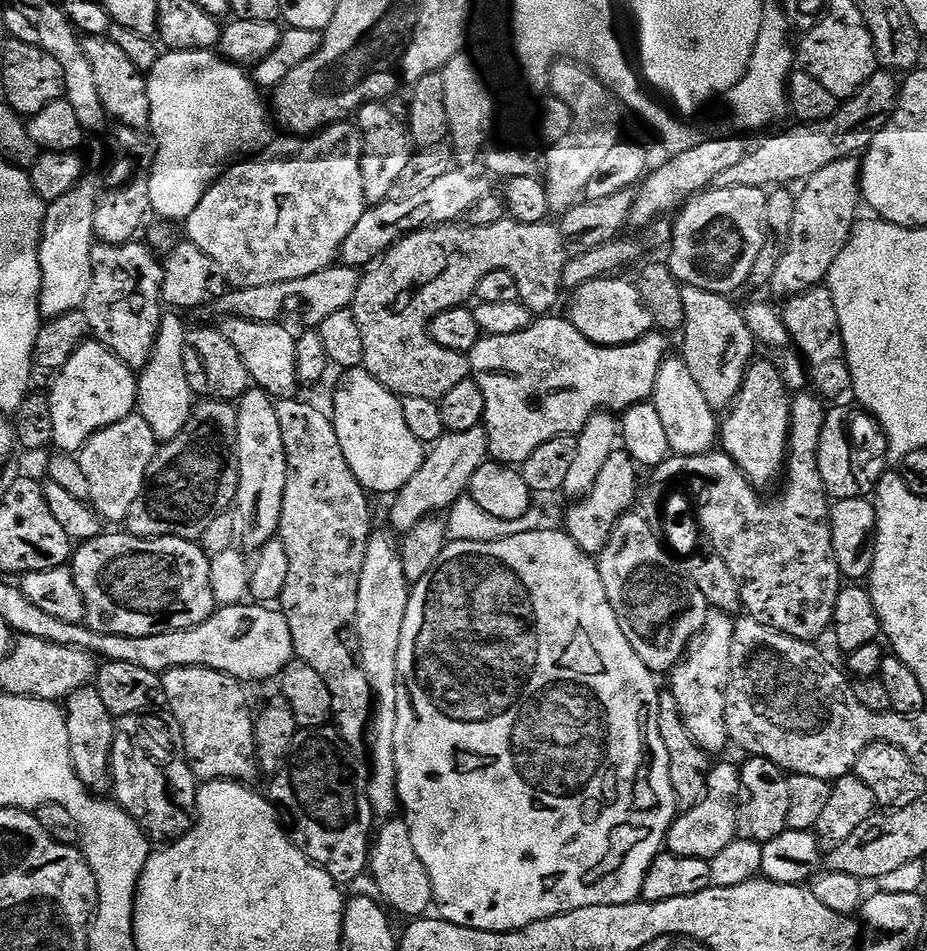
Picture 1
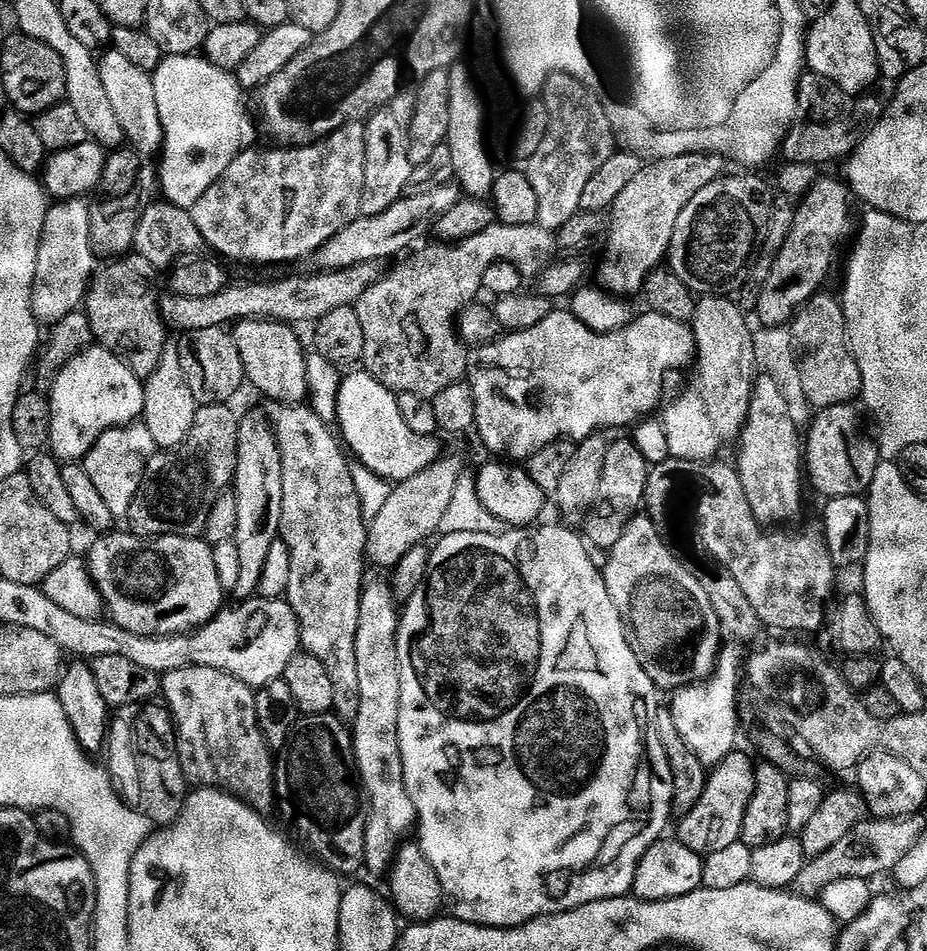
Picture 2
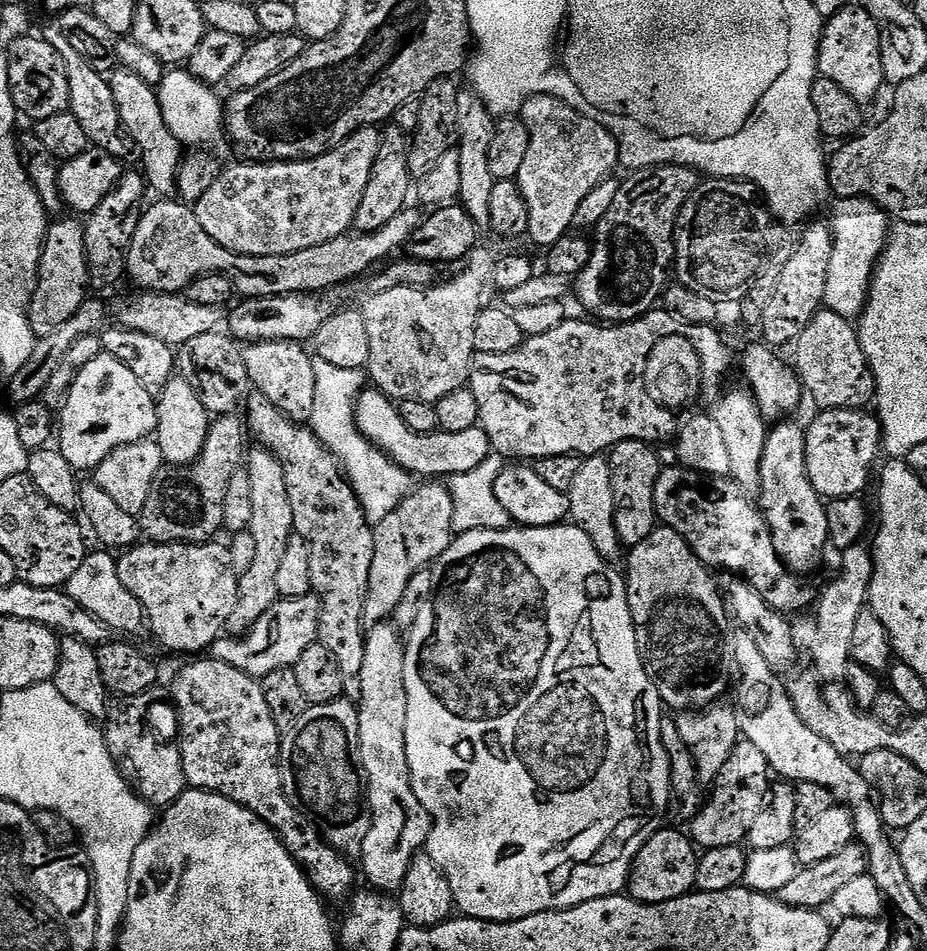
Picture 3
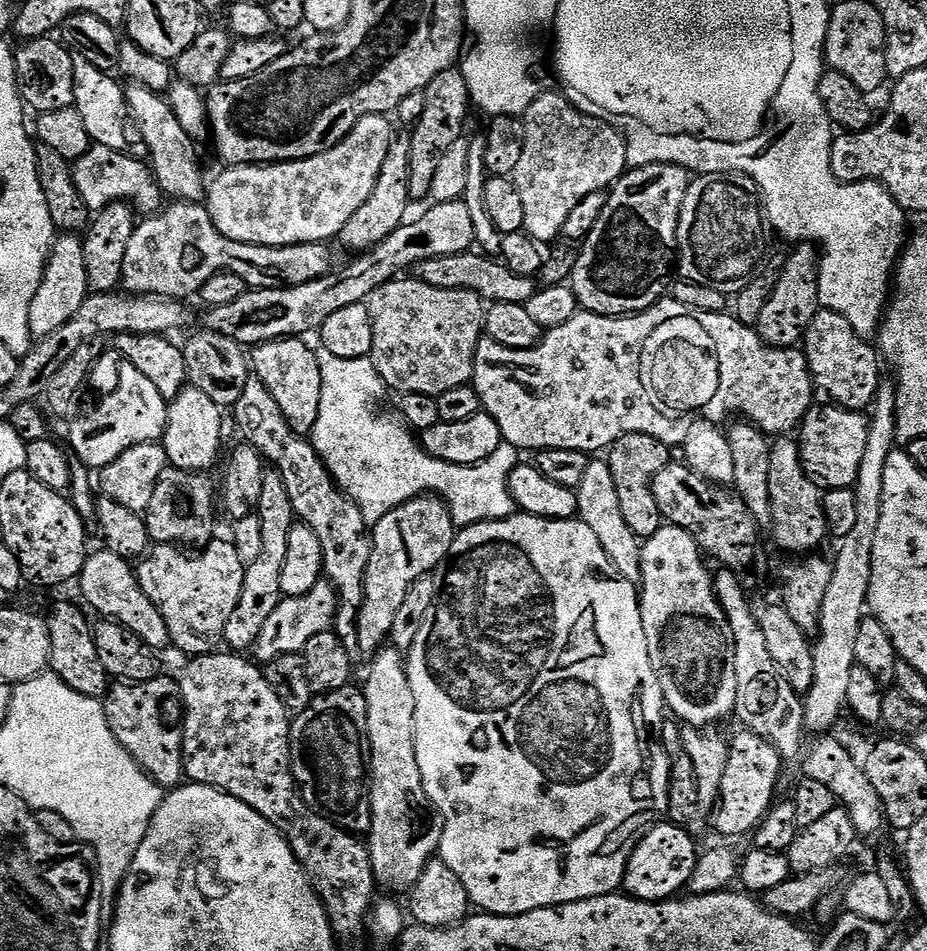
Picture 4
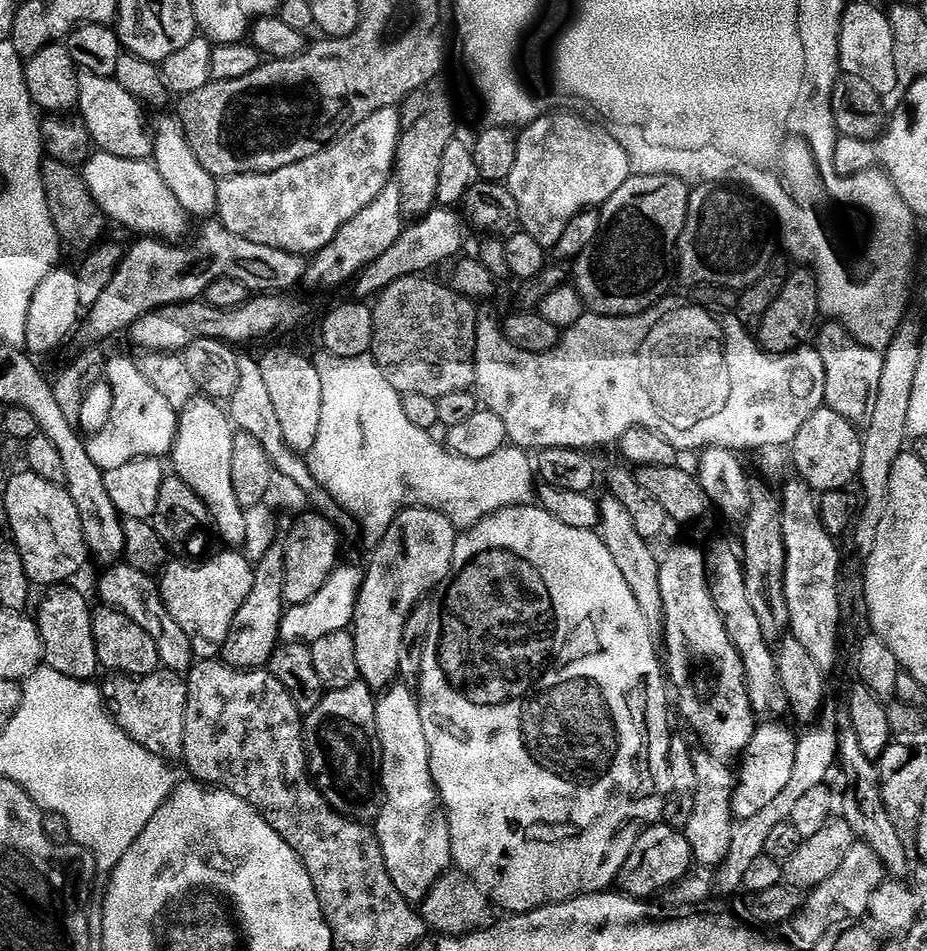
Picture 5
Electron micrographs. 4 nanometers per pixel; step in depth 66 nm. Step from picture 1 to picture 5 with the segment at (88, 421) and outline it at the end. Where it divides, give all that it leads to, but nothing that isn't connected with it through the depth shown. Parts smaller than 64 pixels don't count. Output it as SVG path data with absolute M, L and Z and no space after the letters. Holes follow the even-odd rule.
M116 356L109 364L107 361L106 372L107 368L108 388L112 391L112 409L108 412L108 421L92 437L87 437L90 458L94 458L96 465L105 473L134 458L167 457L176 441L178 419L170 402L166 402L166 398L162 398L162 394L158 394L158 390L154 390L154 386L150 386L146 378L142 378L135 359L127 360L124 356Z

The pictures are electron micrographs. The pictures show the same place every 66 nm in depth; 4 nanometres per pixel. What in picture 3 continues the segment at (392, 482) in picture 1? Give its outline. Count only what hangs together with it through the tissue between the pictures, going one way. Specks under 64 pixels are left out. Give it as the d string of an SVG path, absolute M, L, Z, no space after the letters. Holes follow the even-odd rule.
M367 387L356 400L356 424L359 430L376 447L383 449L396 464L413 475L422 478L442 478L470 471L485 462L494 452L484 428L473 426L457 431L442 431L439 428L428 432L416 432L404 422L395 401L375 387Z

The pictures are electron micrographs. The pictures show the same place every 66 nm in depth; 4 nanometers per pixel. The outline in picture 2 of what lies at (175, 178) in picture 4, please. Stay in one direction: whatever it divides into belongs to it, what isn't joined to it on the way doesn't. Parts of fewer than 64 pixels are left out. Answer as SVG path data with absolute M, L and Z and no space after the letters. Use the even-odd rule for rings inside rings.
M114 50L105 51L99 57L98 63L106 98L110 106L114 106L114 114L118 118L118 126L122 126L125 141L129 145L132 143L131 147L141 157L155 157L164 147L164 131L162 120L158 118L158 102L154 99L152 73L142 70L142 66L134 66L130 58L125 58Z

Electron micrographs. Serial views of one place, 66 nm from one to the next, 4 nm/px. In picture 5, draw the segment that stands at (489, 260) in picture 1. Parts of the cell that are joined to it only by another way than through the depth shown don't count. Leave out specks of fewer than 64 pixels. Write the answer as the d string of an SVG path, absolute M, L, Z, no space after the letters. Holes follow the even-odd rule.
M407 276L380 293L372 308L374 342L370 355L394 390L403 395L424 394L436 400L442 394L467 392L475 385L478 311L471 299L458 295L443 283L435 284L428 279L432 278Z

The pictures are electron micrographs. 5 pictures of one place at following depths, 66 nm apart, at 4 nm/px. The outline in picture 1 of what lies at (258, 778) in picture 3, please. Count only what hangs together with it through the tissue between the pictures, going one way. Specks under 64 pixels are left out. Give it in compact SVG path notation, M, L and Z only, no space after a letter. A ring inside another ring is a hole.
M175 668L163 673L164 700L166 708L172 711L174 719L180 723L180 736L184 739L182 755L187 760L190 770L197 781L234 780L252 782L258 776L256 763L256 743L254 742L254 708L248 705L248 696L244 693L245 685L213 668Z

